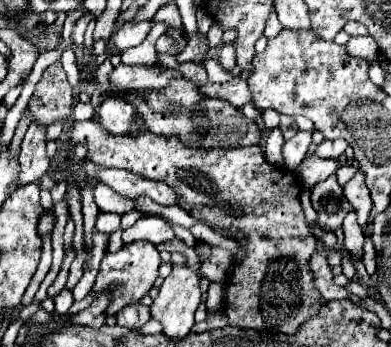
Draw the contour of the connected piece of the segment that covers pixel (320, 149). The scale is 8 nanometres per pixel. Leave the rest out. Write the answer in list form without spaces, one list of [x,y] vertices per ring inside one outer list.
[[[324,139],[324,141],[316,147],[314,155],[322,157],[322,159],[338,159],[338,157],[344,153],[346,147],[348,147],[348,143],[346,143],[344,139],[334,139],[334,141]]]

